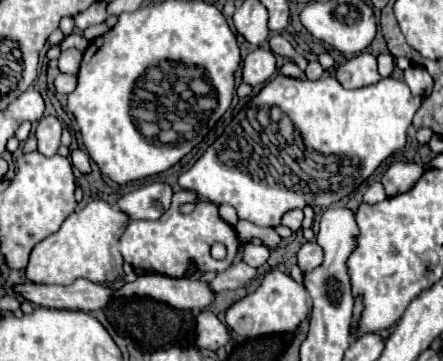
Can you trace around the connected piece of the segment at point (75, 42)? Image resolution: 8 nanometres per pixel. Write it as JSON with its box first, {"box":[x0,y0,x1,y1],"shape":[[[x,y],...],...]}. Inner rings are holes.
{"box":[60,32,88,52],"shape":[[[74,32],[74,34],[70,34],[70,36],[66,36],[62,42],[60,42],[60,50],[68,50],[68,48],[76,48],[76,50],[80,50],[80,52],[84,52],[86,48],[88,48],[88,40],[82,36],[82,34],[78,34],[78,32]]]}

